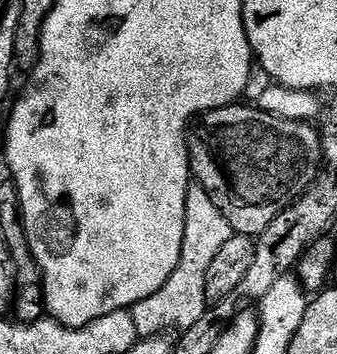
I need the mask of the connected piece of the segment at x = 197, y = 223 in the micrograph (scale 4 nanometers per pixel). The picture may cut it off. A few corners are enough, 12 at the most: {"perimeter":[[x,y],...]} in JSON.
{"perimeter":[[189,182],[174,273],[131,307],[137,336],[182,333],[209,307],[206,273],[234,234]]}

